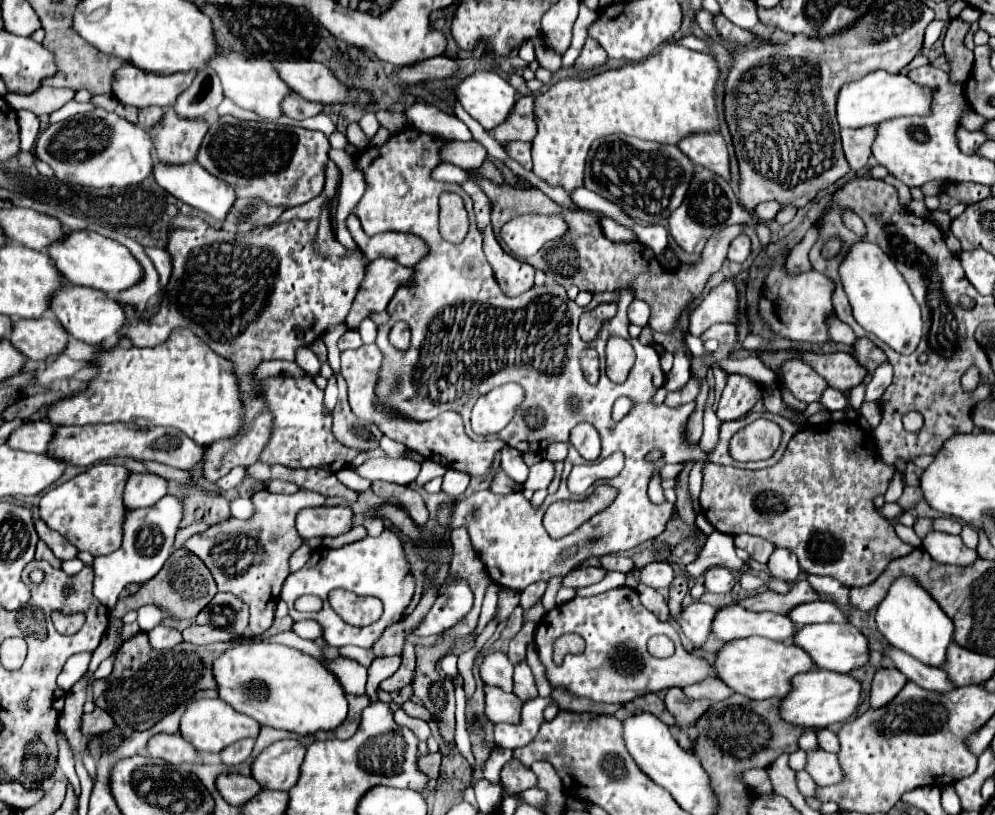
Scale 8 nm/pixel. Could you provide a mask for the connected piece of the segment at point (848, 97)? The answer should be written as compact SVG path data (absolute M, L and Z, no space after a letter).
M873 70L863 78L841 86L837 94L835 110L841 128L863 128L883 122L885 118L929 114L929 102L931 102L929 90L921 90L921 86L913 86L913 82L909 82L907 76L889 74L887 70Z

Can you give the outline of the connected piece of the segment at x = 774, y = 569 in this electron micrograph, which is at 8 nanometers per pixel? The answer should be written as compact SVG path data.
M775 548L767 566L769 566L769 574L777 580L783 580L783 582L795 582L797 576L801 574L801 568L797 564L797 556L785 548Z

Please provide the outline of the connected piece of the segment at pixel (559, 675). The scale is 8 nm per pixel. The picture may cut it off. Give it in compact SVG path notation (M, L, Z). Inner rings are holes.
M629 586L615 588L591 598L573 598L563 606L555 606L539 620L535 646L541 662L547 668L547 678L553 688L563 686L571 694L605 704L625 704L649 692L659 692L673 686L681 688L693 682L701 682L701 678L715 676L709 662L681 646L679 634L671 622L659 622L653 618L653 614L639 602L637 592ZM569 632L575 632L585 640L585 652L579 656L567 654L563 666L555 666L551 662L553 644L559 636ZM655 634L665 634L675 640L675 654L671 658L659 660L647 652L647 640Z

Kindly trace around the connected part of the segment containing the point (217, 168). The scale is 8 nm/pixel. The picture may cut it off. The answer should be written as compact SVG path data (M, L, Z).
M221 116L209 126L197 152L197 162L209 174L233 186L239 198L265 198L273 206L293 208L321 194L329 148L329 140L317 130Z

